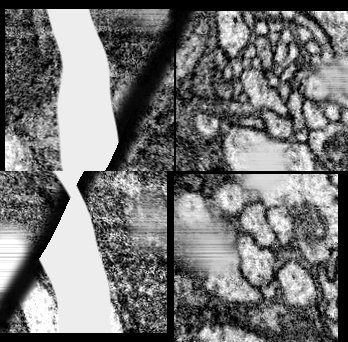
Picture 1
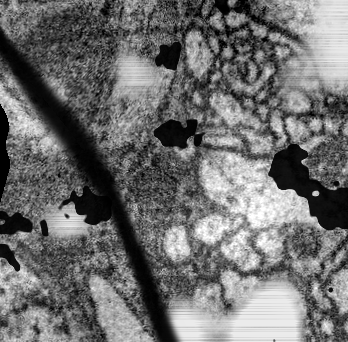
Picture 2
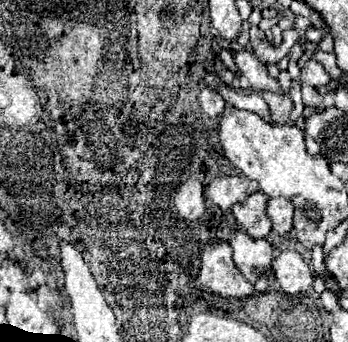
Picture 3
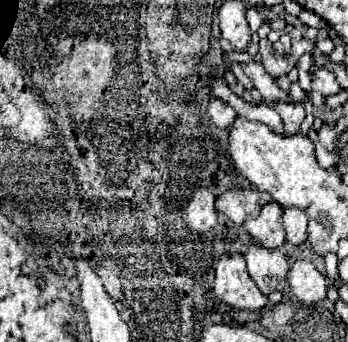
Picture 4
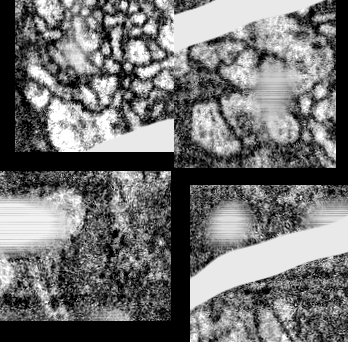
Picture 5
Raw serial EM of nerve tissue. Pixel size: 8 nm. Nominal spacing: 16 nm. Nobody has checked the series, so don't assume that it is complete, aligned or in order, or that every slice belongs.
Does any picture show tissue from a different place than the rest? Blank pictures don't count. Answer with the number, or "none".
none

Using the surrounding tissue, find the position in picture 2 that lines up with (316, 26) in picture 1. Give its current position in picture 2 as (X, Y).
(295, 41)

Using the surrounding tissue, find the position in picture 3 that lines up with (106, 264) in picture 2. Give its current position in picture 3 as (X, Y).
(77, 232)

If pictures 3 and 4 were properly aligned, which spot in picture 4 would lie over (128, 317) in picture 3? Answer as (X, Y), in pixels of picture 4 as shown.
(143, 329)

